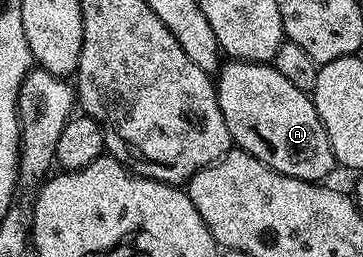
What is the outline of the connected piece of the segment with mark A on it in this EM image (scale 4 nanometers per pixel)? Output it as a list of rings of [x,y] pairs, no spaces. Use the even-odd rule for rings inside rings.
[[[232,59],[221,64],[214,84],[218,107],[235,148],[245,149],[282,175],[303,181],[323,182],[337,168],[316,104],[309,94],[287,81],[275,64]]]

